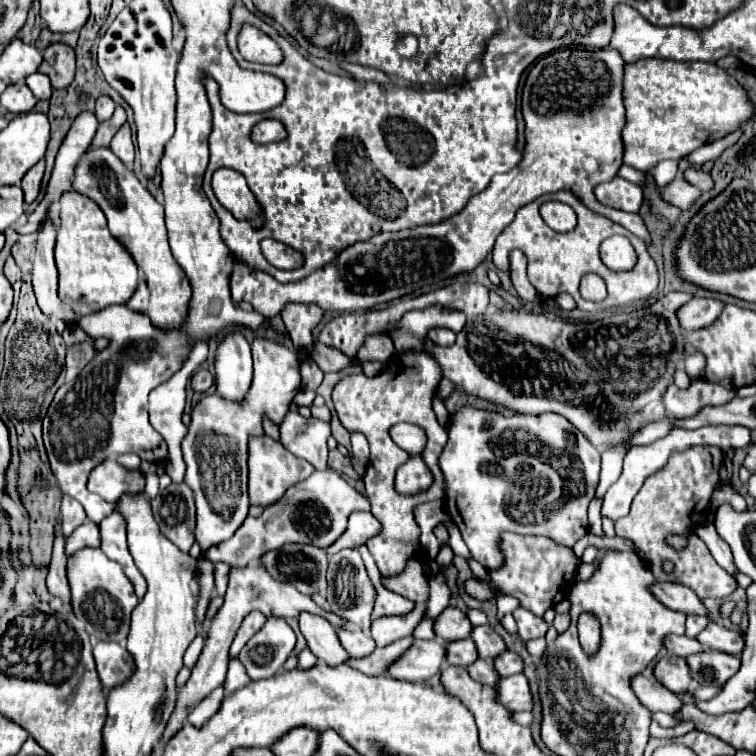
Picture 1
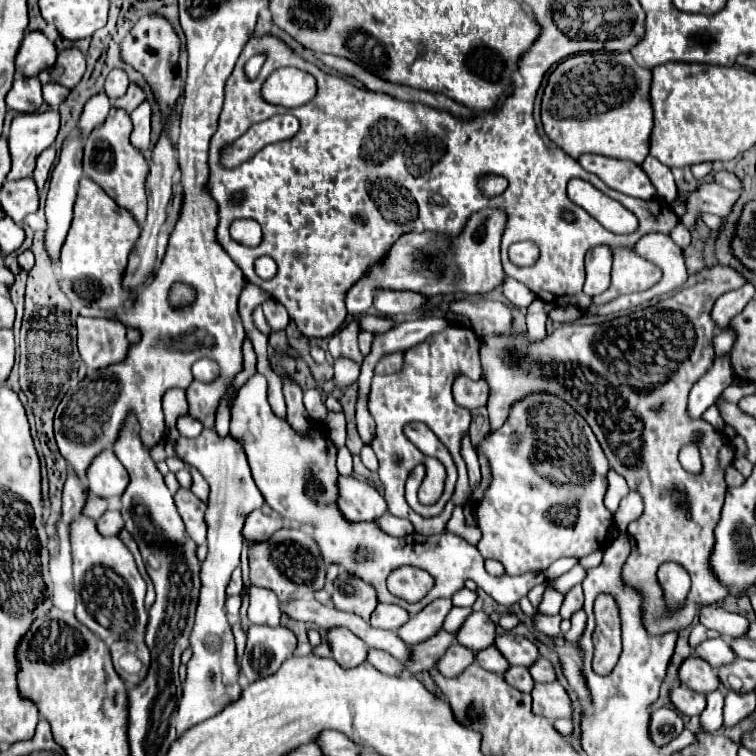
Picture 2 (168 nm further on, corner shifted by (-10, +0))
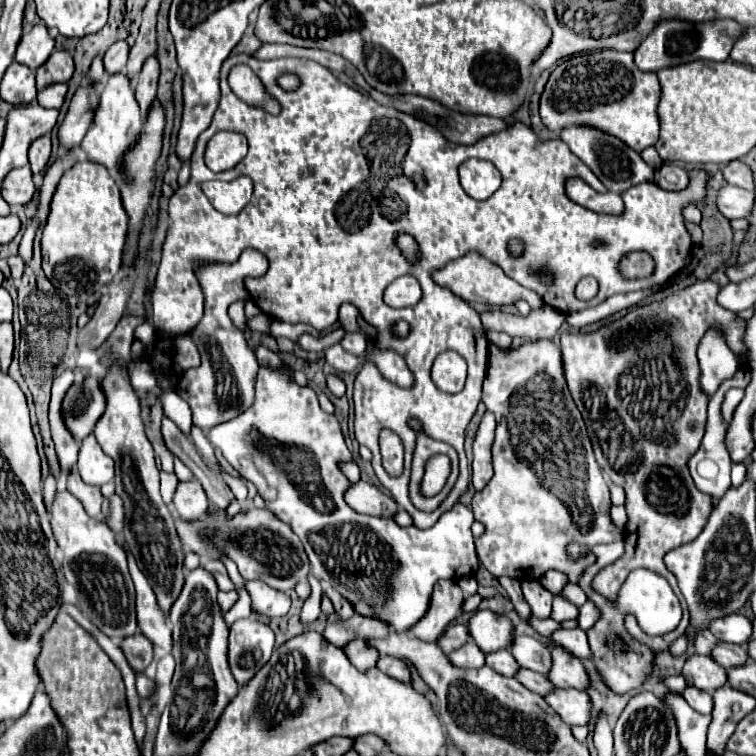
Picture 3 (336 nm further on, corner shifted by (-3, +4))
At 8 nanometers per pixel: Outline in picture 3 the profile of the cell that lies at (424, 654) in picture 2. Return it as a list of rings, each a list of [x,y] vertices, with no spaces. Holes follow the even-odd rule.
[[[455,623],[451,625],[439,639],[437,639],[437,645],[441,645],[441,651],[445,655],[449,655],[453,649],[459,649],[463,643],[469,641],[469,633],[467,633],[467,627],[461,625],[461,623]]]

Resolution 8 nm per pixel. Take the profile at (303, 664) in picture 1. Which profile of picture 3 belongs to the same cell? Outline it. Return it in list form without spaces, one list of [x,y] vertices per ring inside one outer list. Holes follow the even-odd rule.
[[[309,577],[309,583],[311,583],[311,597],[303,603],[301,623],[311,623],[321,615],[321,609],[319,609],[319,605],[321,605],[321,583],[315,577]]]

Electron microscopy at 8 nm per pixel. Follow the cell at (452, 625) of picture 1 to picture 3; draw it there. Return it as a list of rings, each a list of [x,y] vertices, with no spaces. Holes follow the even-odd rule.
[[[477,609],[471,615],[467,629],[469,629],[471,639],[477,643],[477,647],[483,653],[507,649],[509,643],[513,641],[511,621],[501,615],[495,615],[489,609]]]

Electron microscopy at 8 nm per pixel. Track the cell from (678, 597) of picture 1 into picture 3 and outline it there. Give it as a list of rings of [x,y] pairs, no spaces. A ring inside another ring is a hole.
[[[733,613],[729,617],[721,617],[717,621],[711,621],[709,631],[719,641],[745,645],[751,639],[751,621],[741,613]]]

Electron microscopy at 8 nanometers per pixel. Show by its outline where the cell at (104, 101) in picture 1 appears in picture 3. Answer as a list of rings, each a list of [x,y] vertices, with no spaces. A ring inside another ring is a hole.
[[[117,41],[115,45],[111,45],[111,47],[109,47],[109,51],[107,51],[107,53],[105,53],[105,57],[103,57],[105,71],[107,71],[109,75],[125,71],[127,53],[129,53],[129,45],[127,45],[125,41]]]

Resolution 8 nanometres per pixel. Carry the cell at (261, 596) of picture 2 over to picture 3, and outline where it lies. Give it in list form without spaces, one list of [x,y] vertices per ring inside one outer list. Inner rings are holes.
[[[247,581],[245,589],[251,597],[253,613],[261,613],[267,615],[269,619],[275,619],[275,617],[283,617],[291,607],[289,595],[271,589],[263,581]]]

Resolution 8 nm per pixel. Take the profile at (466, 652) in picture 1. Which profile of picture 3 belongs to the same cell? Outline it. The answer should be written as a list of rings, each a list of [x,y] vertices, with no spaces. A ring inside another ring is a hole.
[[[507,649],[497,651],[497,653],[487,653],[485,655],[485,665],[491,667],[493,671],[505,675],[505,677],[513,677],[517,673],[517,669],[519,669],[517,661],[513,659],[513,655]]]

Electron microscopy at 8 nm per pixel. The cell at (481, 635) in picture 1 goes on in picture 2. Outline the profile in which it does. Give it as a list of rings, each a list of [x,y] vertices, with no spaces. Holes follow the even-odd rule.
[[[514,633],[496,637],[496,647],[500,649],[500,653],[504,653],[504,657],[512,665],[532,667],[536,663],[536,659],[540,657],[538,647],[530,639],[520,637],[520,635],[514,635]]]

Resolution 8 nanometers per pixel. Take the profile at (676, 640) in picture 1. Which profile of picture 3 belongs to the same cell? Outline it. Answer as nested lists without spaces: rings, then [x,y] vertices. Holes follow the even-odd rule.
[[[723,641],[717,643],[717,649],[713,649],[711,657],[725,669],[731,669],[735,665],[743,665],[749,659],[743,645],[729,645]]]

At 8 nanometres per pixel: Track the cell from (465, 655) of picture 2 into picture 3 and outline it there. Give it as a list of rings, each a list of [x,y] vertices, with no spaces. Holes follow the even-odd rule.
[[[469,641],[461,649],[453,651],[449,655],[449,661],[457,667],[475,667],[477,669],[477,667],[485,665],[485,653],[473,641]]]

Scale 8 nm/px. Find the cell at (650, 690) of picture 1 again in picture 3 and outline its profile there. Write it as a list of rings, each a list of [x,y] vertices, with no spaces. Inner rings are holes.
[[[685,687],[681,697],[685,697],[685,701],[699,713],[707,715],[713,709],[713,701],[711,701],[711,695],[707,691],[701,691],[701,689],[695,689],[695,687]]]

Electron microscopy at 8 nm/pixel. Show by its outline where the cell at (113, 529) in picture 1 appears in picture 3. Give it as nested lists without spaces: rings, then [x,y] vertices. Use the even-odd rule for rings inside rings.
[[[125,545],[127,557],[129,557],[129,573],[133,577],[135,583],[135,591],[137,591],[137,621],[139,621],[139,629],[145,637],[149,637],[153,641],[153,645],[157,645],[163,653],[171,653],[173,647],[173,639],[171,639],[171,629],[167,625],[165,615],[161,613],[161,609],[157,607],[155,601],[155,593],[149,587],[145,575],[139,571],[133,555],[129,553],[127,545]]]

